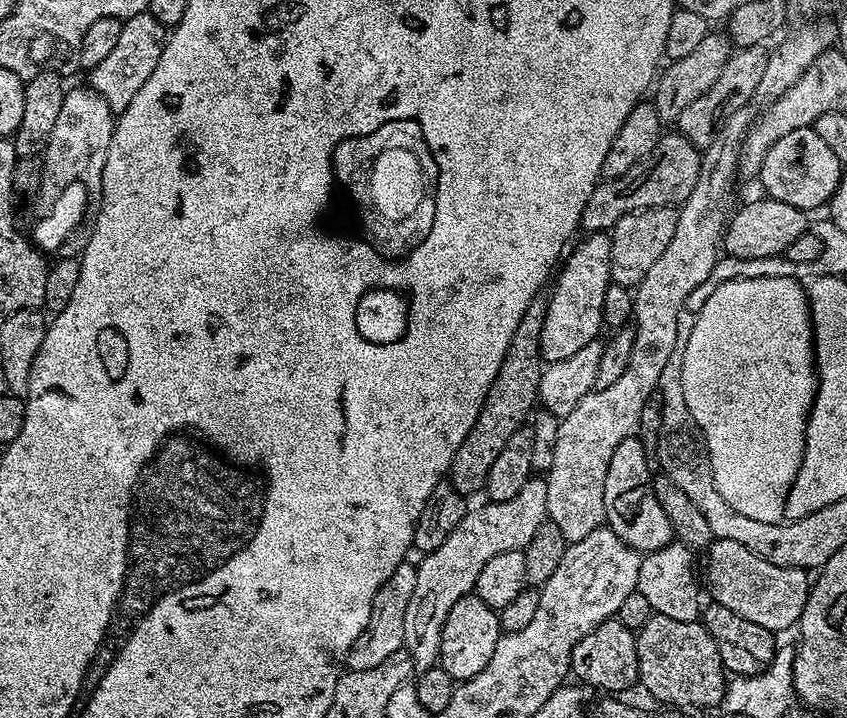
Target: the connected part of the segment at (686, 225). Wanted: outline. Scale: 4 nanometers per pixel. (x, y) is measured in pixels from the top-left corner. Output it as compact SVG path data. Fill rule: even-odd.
M751 107L739 108L730 114L720 125L714 142L709 148L703 149L700 161L700 173L698 174L698 186L694 186L690 198L686 198L684 204L679 205L676 217L678 226L674 226L674 239L662 258L650 266L646 278L637 284L634 289L632 302L632 315L634 317L634 350L630 350L630 366L622 370L622 378L606 390L594 390L570 410L570 414L562 417L558 426L558 442L554 446L554 462L546 473L548 489L546 490L546 506L548 507L548 520L562 530L565 541L571 542L584 538L594 530L598 530L605 523L604 518L604 495L606 494L606 470L610 470L610 458L614 450L618 450L618 442L622 442L627 436L633 435L639 429L642 418L642 406L646 406L646 398L650 398L660 387L662 370L666 370L666 362L678 352L678 314L685 311L688 303L690 290L694 286L702 286L706 278L710 278L710 270L714 270L718 259L718 253L722 248L722 237L726 227L726 221L730 216L728 199L732 196L732 187L738 181L740 170L740 143L744 135L754 123L754 112Z

